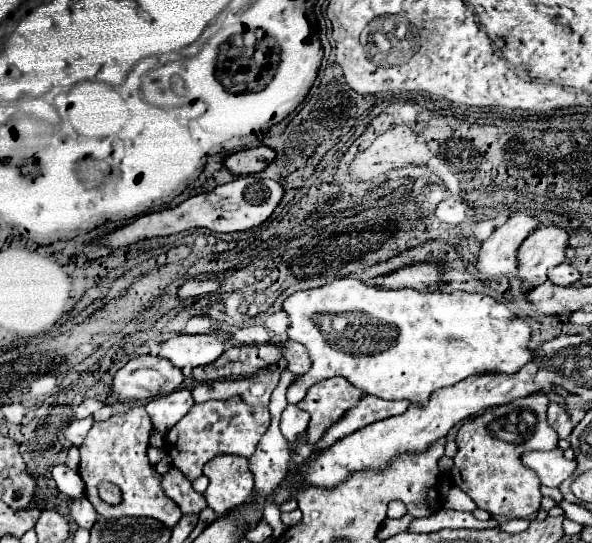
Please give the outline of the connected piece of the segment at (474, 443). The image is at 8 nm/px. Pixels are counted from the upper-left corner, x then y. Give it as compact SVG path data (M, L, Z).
M545 393L529 395L529 399L519 399L519 401L513 401L509 405L487 409L485 413L469 419L459 429L457 439L455 439L459 445L459 451L457 451L457 457L453 459L455 465L449 473L451 485L465 491L475 501L475 505L485 509L491 517L511 517L511 519L517 517L517 519L521 519L521 517L529 517L535 511L539 511L541 499L543 499L543 495L539 493L539 479L529 467L525 467L521 463L521 455L525 451L549 451L549 449L557 447L559 437L549 427L547 419L545 419L547 405L549 405L549 397Z

